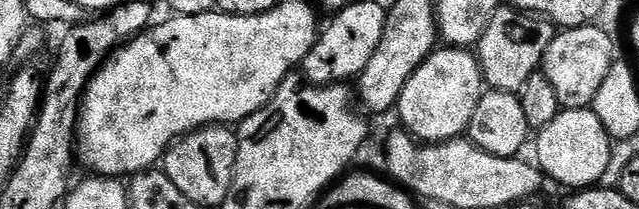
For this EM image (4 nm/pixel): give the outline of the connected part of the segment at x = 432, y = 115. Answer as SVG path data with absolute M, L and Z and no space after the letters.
M439 48L423 61L417 72L409 76L399 97L397 115L403 121L402 129L420 142L450 142L453 138L466 135L467 125L473 120L473 112L477 112L477 104L481 104L484 93L485 83L478 57L467 48Z

